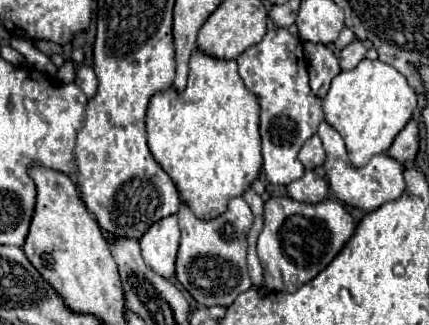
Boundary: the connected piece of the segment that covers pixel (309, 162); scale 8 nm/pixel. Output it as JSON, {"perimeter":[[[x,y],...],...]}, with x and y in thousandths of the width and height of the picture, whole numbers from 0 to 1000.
{"perimeter":[[[725,418],[706,443],[706,455],[697,468],[697,492],[716,523],[730,523],[734,511],[748,511],[758,498],[758,462],[753,462],[753,443],[748,443],[744,418]]]}

